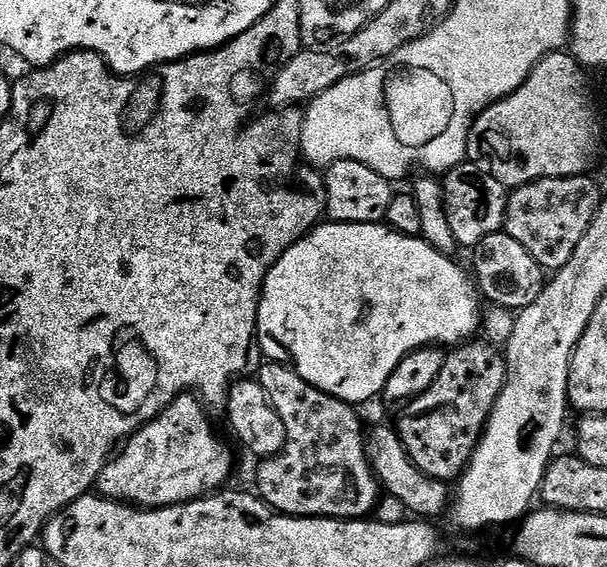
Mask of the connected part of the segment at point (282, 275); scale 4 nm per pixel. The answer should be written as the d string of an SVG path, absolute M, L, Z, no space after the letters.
M334 221L332 223L318 224L313 232L305 234L300 241L296 241L273 264L273 270L266 275L265 287L261 290L261 302L257 312L256 344L259 346L260 352L262 349L269 356L266 358L270 362L291 366L303 380L311 383L315 388L321 389L325 393L330 393L332 397L337 397L340 401L346 401L348 405L361 407L364 401L369 401L372 397L380 398L384 394L387 379L391 379L391 375L407 354L415 352L416 349L426 347L460 346L466 339L472 338L469 336L476 329L480 330L482 328L482 302L479 300L467 273L467 278L465 278L464 271L453 260L454 258L450 254L435 251L435 247L431 247L425 242L424 237L408 237L399 231L390 229L388 224L385 223L364 225L363 223Z

